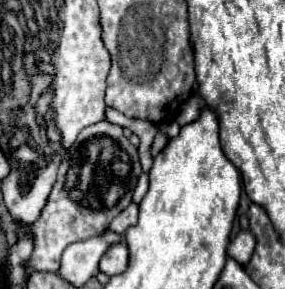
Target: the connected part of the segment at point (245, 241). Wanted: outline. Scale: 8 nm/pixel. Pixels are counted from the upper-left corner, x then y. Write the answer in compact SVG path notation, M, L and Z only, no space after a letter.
M242 229L238 231L238 235L230 241L226 253L228 257L232 257L236 263L240 263L242 267L246 267L250 263L250 257L254 253L256 247L256 237L252 235L250 229Z

